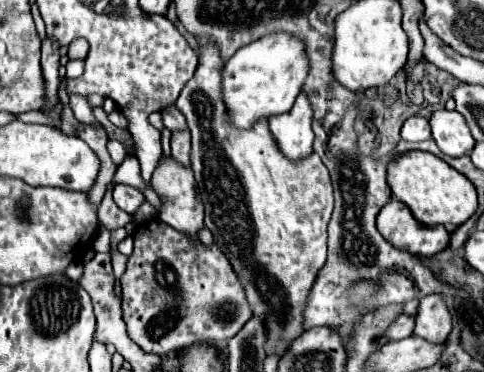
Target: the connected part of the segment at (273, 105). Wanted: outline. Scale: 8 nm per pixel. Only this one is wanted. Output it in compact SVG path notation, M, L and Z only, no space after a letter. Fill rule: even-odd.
M271 32L241 50L223 68L223 100L233 126L247 128L261 118L271 118L291 110L309 72L305 42L289 32Z

